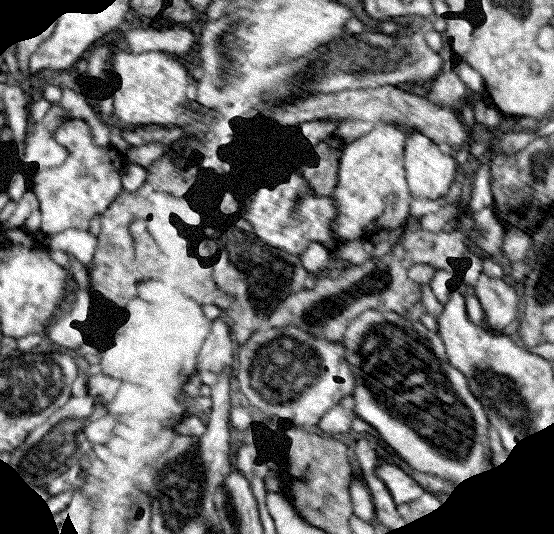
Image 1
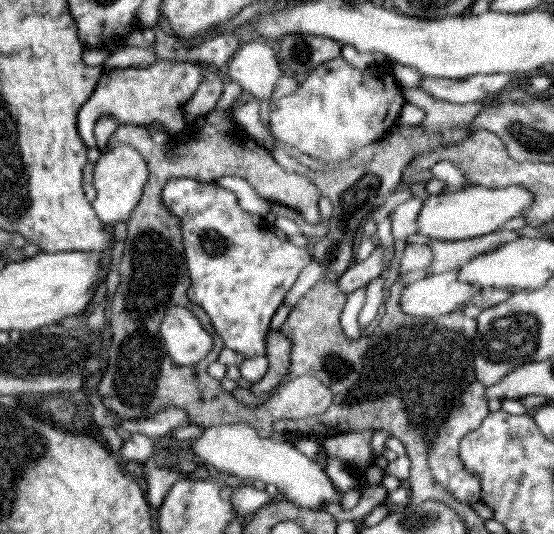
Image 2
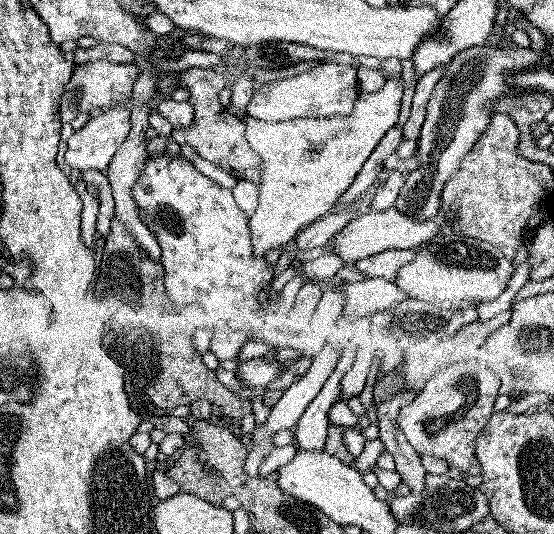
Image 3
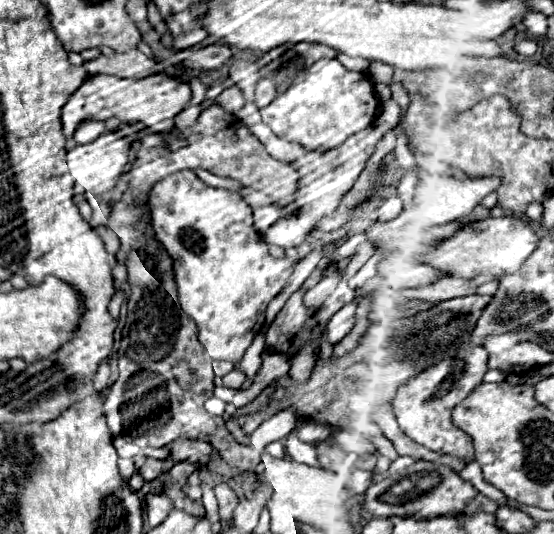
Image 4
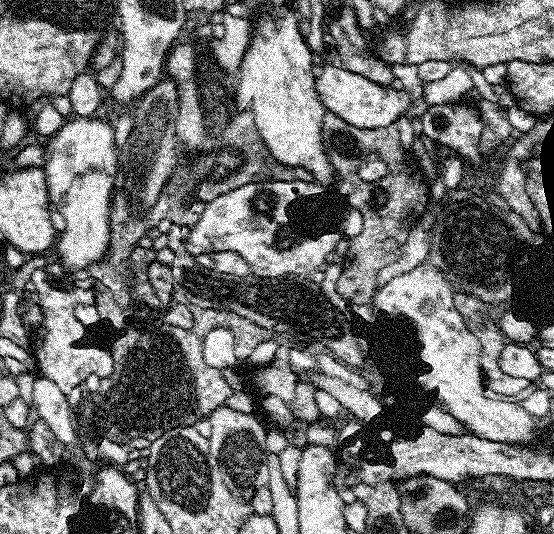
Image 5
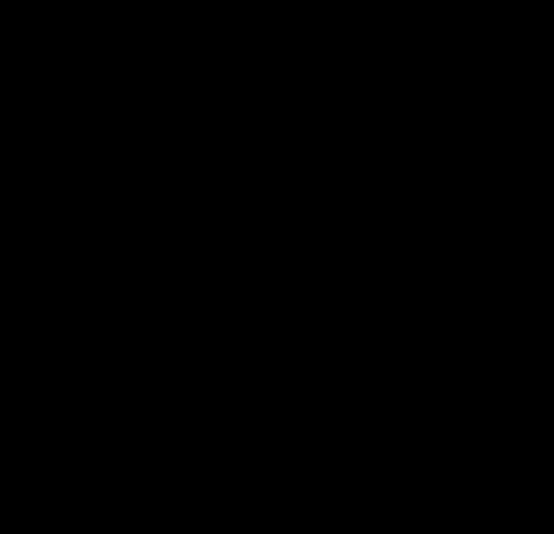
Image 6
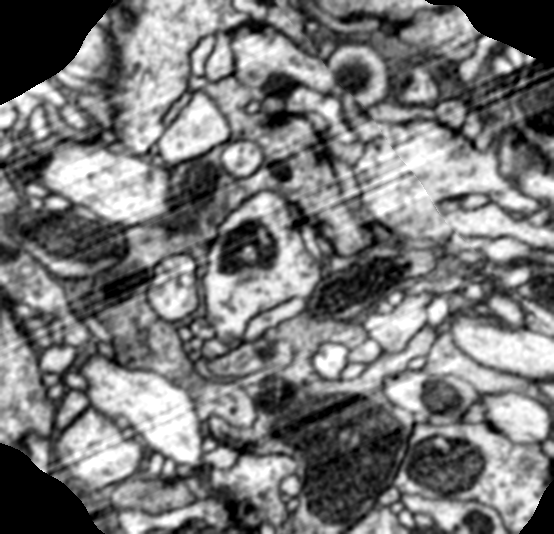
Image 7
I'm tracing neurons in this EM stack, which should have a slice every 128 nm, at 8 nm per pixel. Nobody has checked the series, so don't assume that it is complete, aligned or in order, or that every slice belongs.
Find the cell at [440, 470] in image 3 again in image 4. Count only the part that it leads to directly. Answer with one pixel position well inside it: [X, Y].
[398, 335]

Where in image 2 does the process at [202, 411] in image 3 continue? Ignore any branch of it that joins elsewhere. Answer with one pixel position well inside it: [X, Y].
[158, 426]

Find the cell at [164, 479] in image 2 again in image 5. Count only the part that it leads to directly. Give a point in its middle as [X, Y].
[33, 156]

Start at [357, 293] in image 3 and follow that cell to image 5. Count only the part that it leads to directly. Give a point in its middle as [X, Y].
[236, 441]

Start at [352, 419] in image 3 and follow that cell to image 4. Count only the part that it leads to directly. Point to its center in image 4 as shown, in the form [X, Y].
[314, 432]

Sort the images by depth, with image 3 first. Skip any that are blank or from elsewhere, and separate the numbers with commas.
3, 4, 2, 7, 5, 1

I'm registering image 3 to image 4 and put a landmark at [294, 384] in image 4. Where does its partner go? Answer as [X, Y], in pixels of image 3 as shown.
[318, 364]

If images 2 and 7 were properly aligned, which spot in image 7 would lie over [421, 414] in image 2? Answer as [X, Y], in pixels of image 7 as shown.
[331, 480]

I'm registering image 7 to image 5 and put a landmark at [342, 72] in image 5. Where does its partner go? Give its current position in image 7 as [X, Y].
[161, 137]

